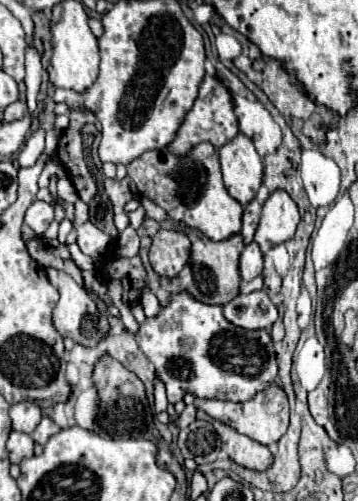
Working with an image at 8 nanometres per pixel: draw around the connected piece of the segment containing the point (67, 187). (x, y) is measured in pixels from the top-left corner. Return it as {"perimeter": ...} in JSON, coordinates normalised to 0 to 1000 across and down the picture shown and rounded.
{"perimeter":[[[190,355],[162,359],[159,387],[182,403],[209,405],[221,397],[212,377]]]}

